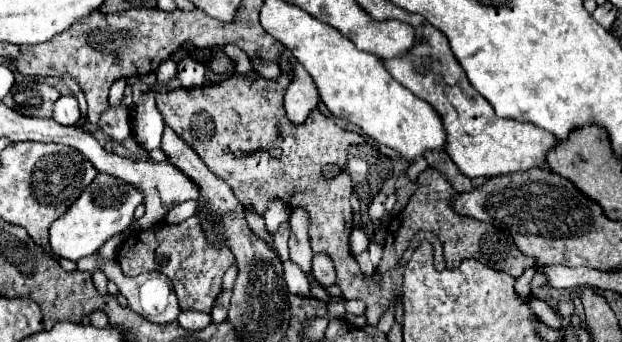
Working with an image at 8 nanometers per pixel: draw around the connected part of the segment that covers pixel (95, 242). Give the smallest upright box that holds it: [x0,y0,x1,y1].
[51,174,143,262]

